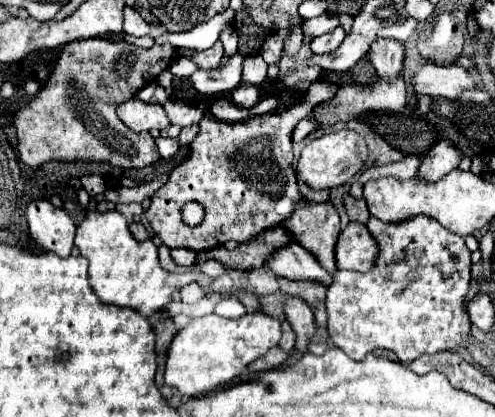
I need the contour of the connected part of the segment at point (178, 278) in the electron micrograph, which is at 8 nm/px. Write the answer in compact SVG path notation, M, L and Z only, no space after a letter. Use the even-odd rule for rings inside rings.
M92 211L76 231L74 245L80 249L82 257L88 259L88 281L102 303L114 303L120 307L130 307L142 317L150 319L156 311L172 301L172 295L182 287L198 281L201 271L195 269L177 275L166 271L158 261L158 247L152 241L138 243L128 231L124 215L118 211L96 213Z

